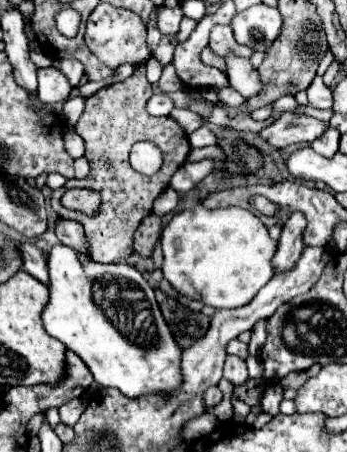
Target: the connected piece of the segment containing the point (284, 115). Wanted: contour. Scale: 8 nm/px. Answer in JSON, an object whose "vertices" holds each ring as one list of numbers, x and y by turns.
{"vertices":[[286,95,272,103,272,115,276,121,260,131,260,137,268,141,276,149,284,149,294,143,312,143,320,137,328,123,312,119,308,115,300,115,298,101,292,95]]}

